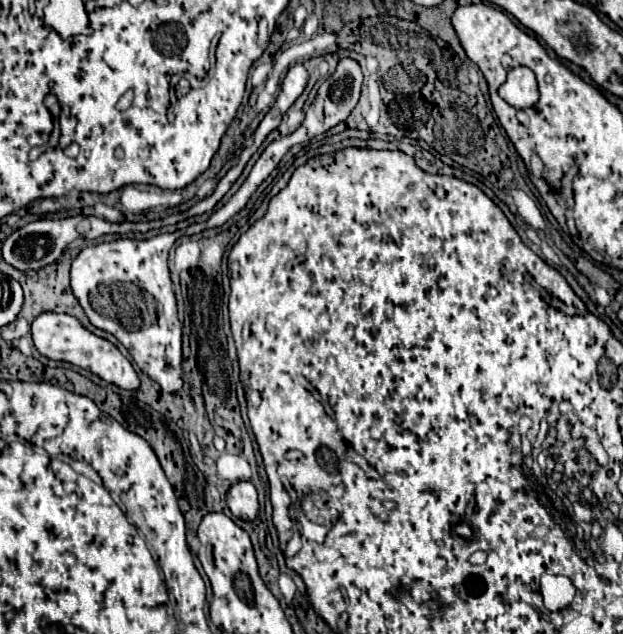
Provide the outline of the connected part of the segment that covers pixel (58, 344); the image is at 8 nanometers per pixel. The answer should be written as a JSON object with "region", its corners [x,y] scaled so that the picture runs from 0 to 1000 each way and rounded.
{"region":[[[66,494],[50,509],[50,525],[53,525],[56,547],[69,563],[85,566],[85,569],[117,573],[136,585],[159,591],[165,601],[188,607],[191,614],[204,614],[204,617],[223,617],[226,614],[226,601],[223,601],[213,576],[204,569],[204,563],[175,538],[159,535],[146,522],[140,522],[120,500],[95,497],[95,494]]]}

